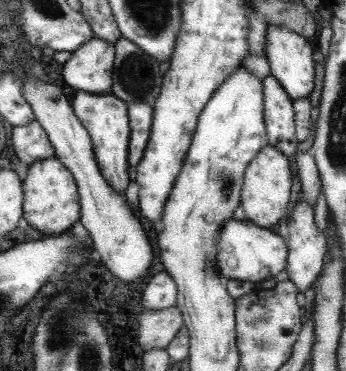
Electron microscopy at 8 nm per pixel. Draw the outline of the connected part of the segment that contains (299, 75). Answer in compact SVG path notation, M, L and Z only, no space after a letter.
M267 24L267 37L265 37L265 57L269 60L270 74L280 81L288 96L295 99L305 99L313 91L315 81L315 61L313 61L313 47L307 38L295 33L287 27Z

